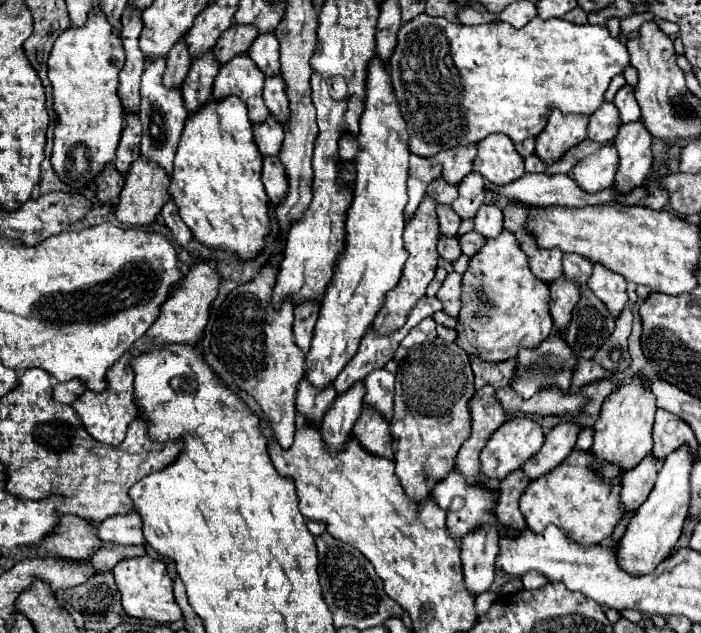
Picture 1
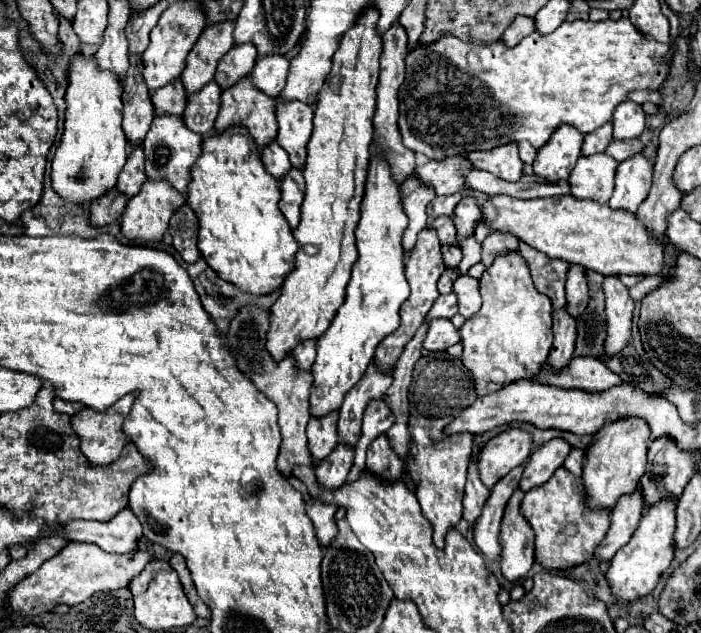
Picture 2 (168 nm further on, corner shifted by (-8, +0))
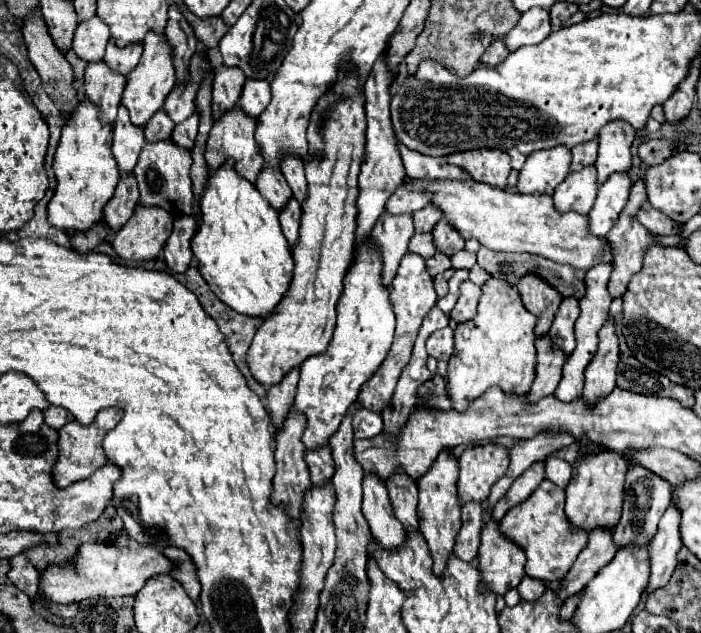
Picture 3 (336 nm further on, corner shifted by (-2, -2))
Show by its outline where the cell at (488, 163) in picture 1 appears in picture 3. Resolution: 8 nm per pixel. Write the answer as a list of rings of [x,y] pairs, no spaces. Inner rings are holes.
[[[469,150],[463,154],[451,154],[447,162],[467,170],[477,182],[485,182],[495,188],[505,188],[511,172],[511,156],[501,150]]]

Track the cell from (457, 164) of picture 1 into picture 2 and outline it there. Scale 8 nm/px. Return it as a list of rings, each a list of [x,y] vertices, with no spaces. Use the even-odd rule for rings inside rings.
[[[451,156],[441,162],[429,160],[425,166],[419,166],[415,170],[415,176],[419,178],[419,184],[425,184],[427,188],[433,188],[437,196],[447,196],[461,192],[465,186],[465,172],[469,172],[471,164],[467,158]]]

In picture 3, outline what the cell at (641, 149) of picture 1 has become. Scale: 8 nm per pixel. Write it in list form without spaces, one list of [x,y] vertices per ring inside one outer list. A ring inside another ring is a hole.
[[[611,174],[605,184],[601,184],[595,206],[589,212],[589,228],[597,236],[605,236],[617,222],[621,210],[629,202],[631,178],[629,174]]]

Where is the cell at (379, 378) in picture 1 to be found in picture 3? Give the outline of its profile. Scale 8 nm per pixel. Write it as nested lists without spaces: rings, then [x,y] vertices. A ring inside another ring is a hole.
[[[357,410],[353,416],[353,430],[355,430],[355,438],[375,438],[383,428],[381,422],[381,414],[373,412],[373,410]]]

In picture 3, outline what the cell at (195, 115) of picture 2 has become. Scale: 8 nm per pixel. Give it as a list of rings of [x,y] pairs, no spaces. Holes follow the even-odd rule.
[[[195,112],[185,122],[177,124],[173,134],[171,134],[171,140],[175,140],[183,148],[191,148],[195,144],[195,138],[197,138],[197,126],[199,126],[199,112]]]

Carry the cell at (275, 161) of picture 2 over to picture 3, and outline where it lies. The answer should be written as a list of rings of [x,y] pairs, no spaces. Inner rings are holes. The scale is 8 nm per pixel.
[[[265,166],[261,170],[255,186],[275,210],[281,210],[283,204],[287,204],[287,198],[293,196],[283,172],[279,168],[273,168],[273,166]]]

